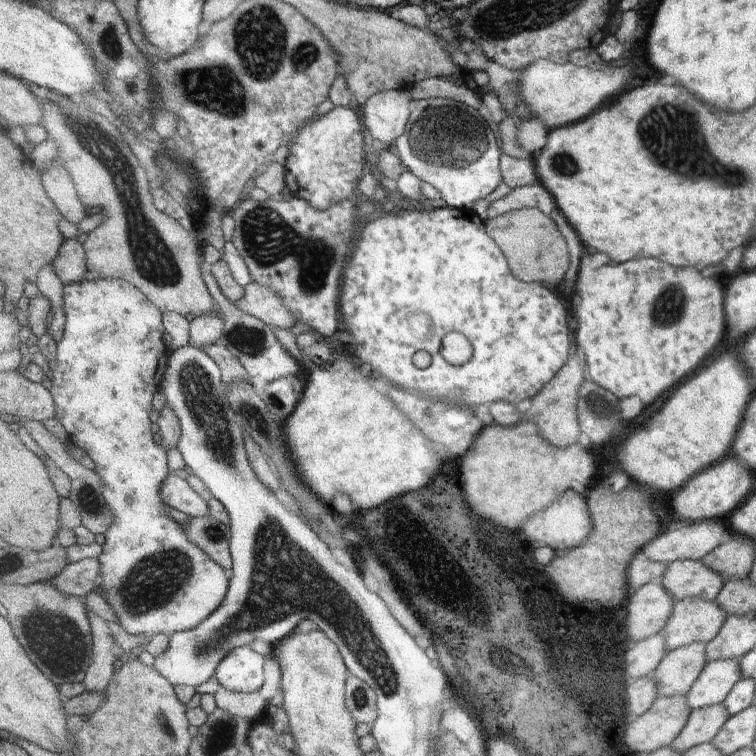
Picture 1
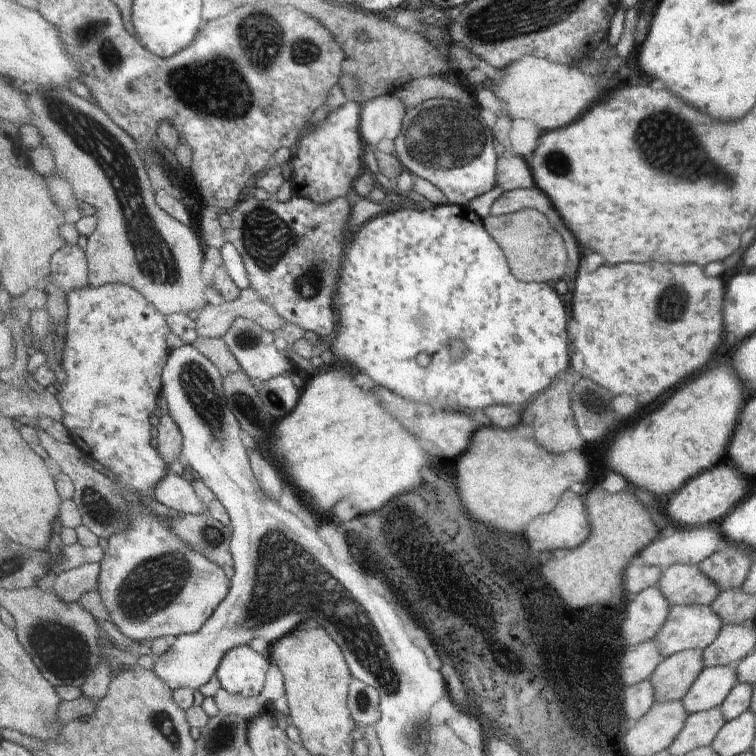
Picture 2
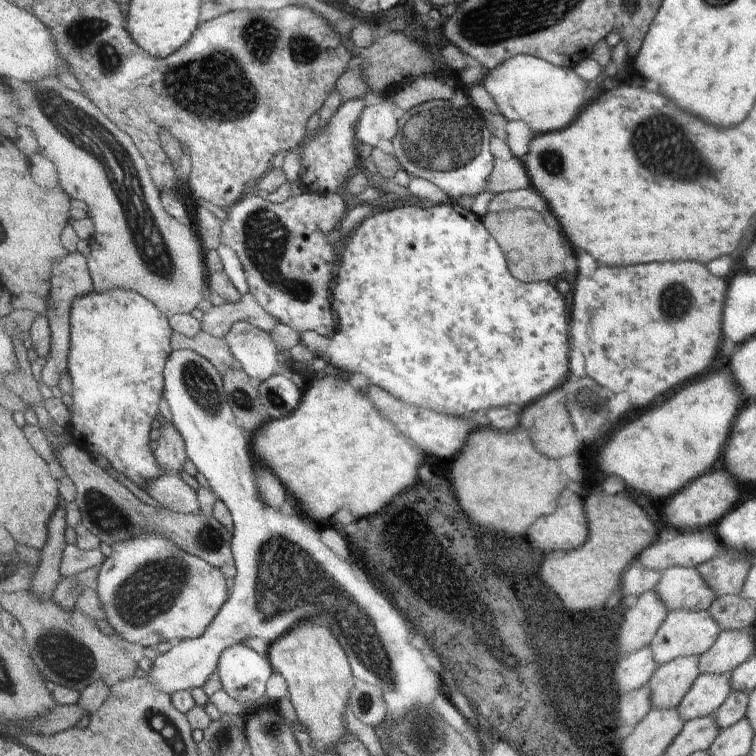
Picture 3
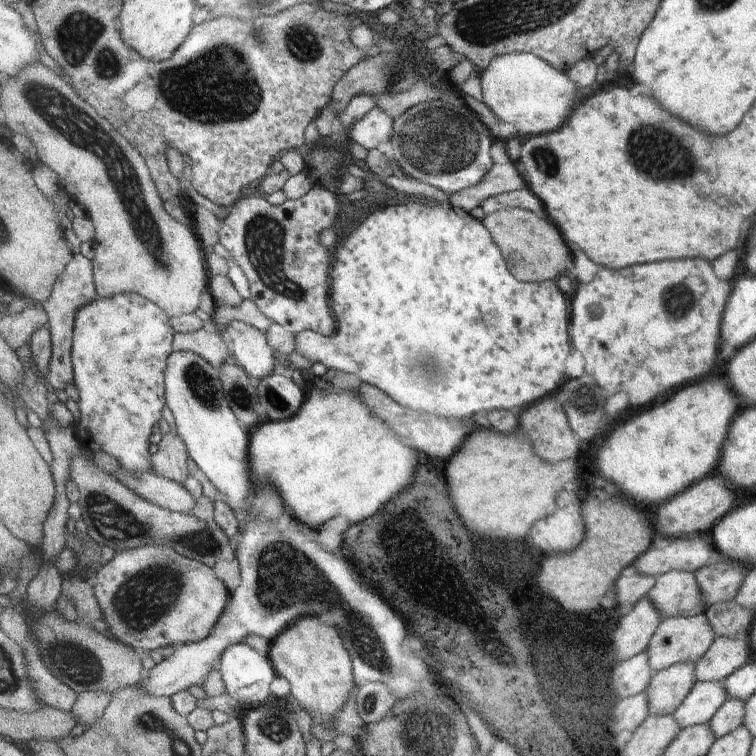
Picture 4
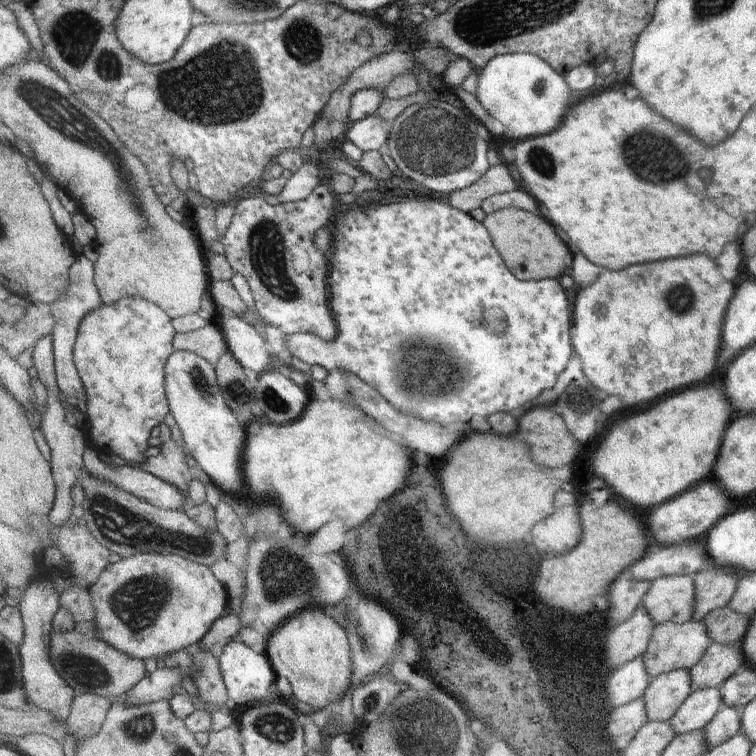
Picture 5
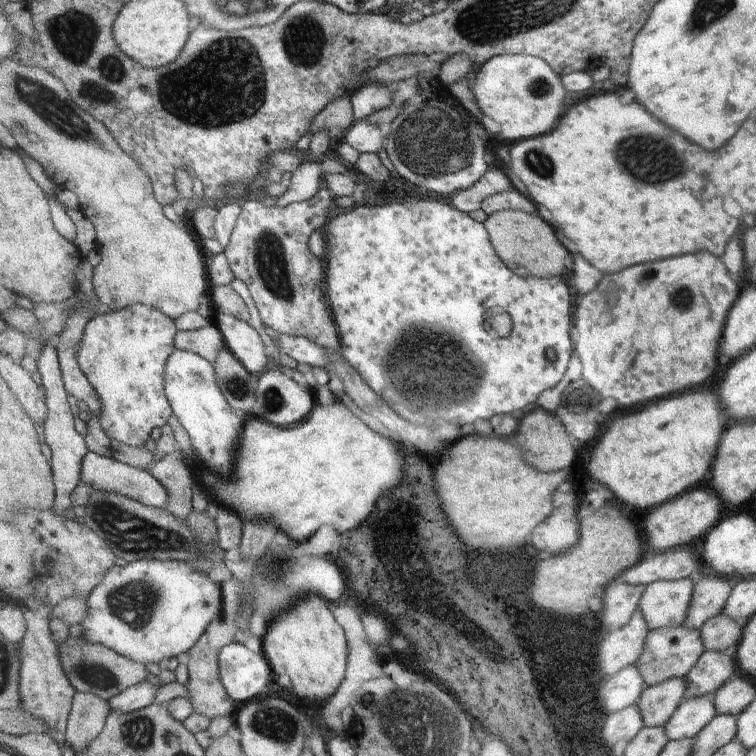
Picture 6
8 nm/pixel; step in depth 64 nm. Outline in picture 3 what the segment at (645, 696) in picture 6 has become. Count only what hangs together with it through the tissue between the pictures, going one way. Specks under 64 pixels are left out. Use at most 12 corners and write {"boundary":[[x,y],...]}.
{"boundary":[[699,655],[660,666],[648,683],[655,709],[679,707],[700,675]]}

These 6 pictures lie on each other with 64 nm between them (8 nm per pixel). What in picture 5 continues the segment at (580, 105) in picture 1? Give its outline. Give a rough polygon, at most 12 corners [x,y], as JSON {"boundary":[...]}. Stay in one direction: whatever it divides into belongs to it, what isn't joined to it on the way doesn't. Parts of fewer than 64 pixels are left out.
{"boundary":[[531,53],[496,56],[476,97],[524,141],[559,129],[571,88]]}

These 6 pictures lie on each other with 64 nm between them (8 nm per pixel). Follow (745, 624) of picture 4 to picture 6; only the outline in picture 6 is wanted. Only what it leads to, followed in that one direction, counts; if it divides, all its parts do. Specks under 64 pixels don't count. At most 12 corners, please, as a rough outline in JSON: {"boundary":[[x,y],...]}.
{"boundary":[[719,613],[701,625],[703,650],[725,650],[741,638],[744,621]]}

